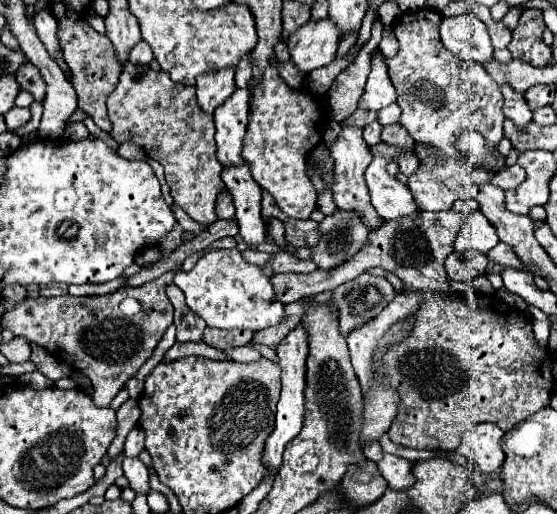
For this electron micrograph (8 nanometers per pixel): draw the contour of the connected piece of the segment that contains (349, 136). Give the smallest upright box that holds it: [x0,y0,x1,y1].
[331,126,385,230]

